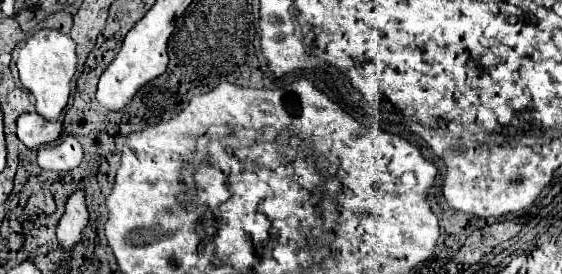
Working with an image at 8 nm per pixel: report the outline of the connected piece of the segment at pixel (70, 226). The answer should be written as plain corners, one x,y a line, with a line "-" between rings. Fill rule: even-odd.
82,190
72,192
68,202
66,202
66,212
58,220
58,228
56,228
58,242
66,250
66,254
70,254
72,248
80,242
82,230
86,228
88,218
90,218
90,214
88,214
88,208
86,208
84,192

